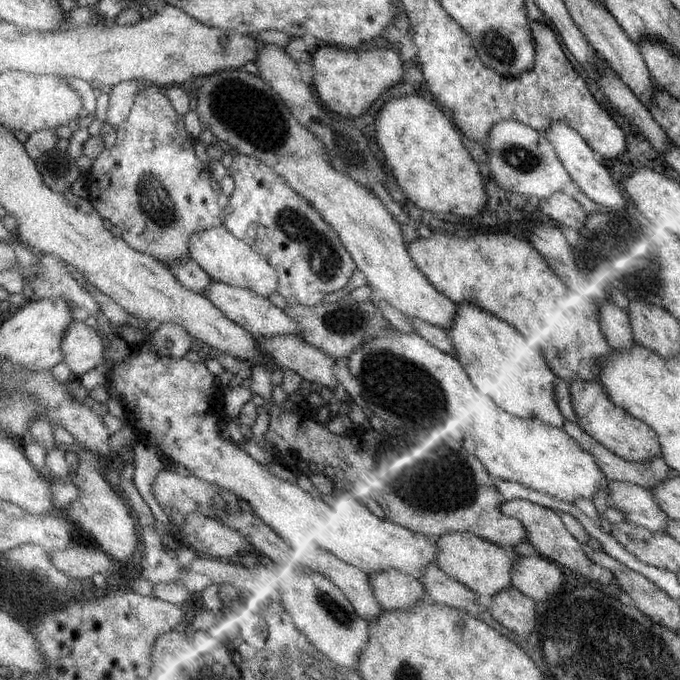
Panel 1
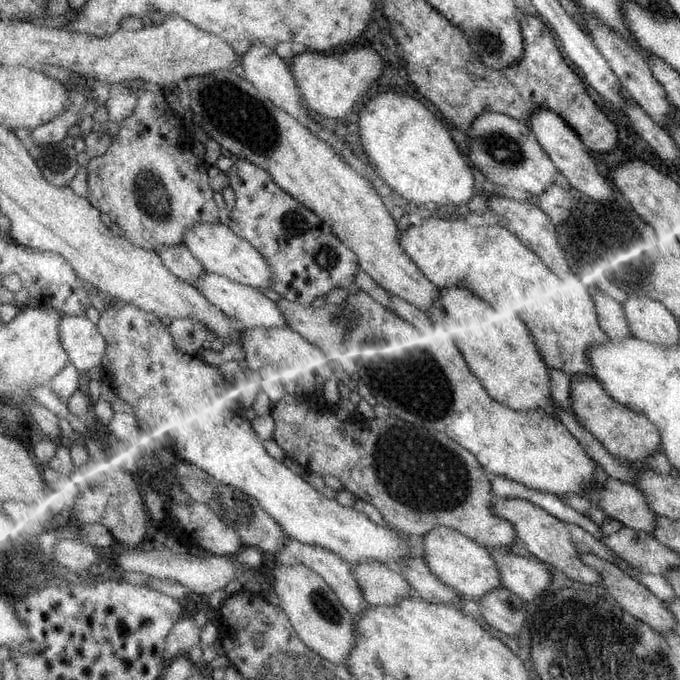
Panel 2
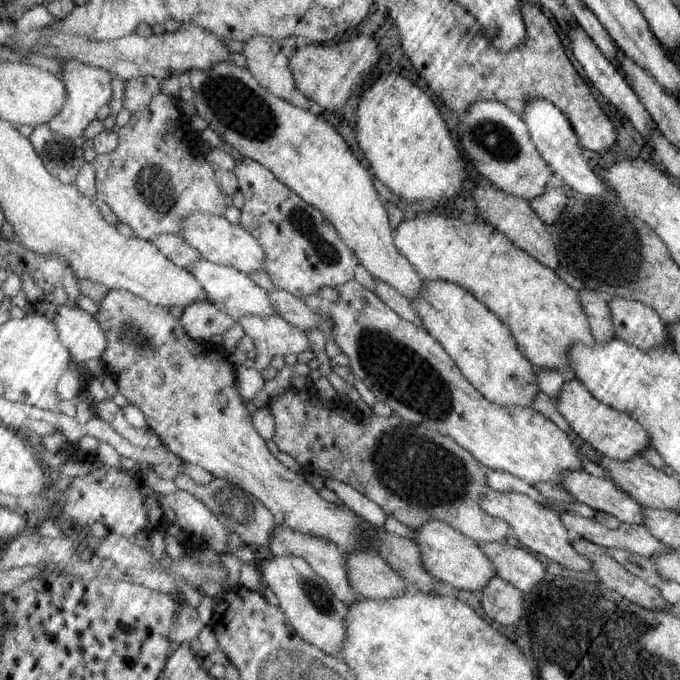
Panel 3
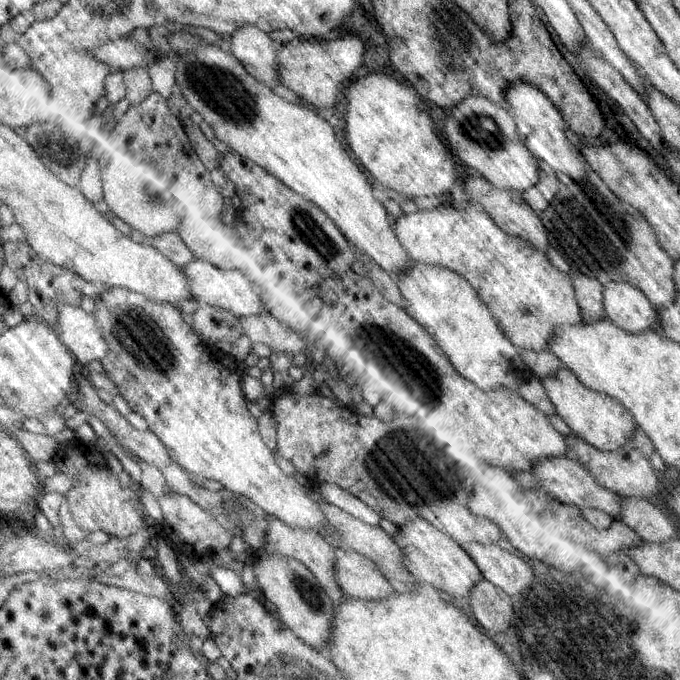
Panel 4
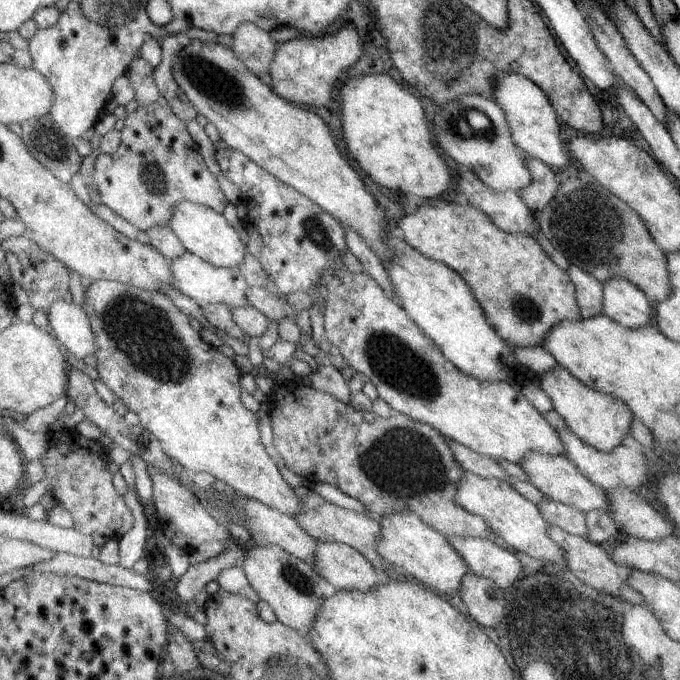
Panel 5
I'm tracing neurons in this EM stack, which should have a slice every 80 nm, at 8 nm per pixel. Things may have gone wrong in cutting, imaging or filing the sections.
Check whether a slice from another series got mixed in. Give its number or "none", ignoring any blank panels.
none

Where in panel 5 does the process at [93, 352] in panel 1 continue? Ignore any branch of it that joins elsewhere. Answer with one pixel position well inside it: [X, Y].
[70, 321]

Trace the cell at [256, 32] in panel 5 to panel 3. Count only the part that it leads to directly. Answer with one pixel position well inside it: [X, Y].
[266, 57]

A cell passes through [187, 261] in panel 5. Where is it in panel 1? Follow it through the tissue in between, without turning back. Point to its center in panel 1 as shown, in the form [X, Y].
[260, 316]

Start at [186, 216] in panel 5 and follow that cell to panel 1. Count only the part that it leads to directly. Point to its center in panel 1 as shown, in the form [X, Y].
[226, 259]

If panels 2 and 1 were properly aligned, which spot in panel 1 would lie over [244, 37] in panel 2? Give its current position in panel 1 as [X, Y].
[250, 28]

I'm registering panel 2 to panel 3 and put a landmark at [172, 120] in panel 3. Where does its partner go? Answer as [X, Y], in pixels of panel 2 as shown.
[164, 121]

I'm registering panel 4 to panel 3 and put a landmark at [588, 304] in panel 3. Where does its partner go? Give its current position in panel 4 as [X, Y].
[585, 294]

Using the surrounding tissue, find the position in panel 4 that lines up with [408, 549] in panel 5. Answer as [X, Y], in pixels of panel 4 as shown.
[412, 552]

